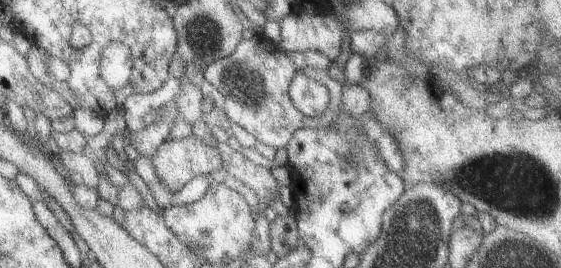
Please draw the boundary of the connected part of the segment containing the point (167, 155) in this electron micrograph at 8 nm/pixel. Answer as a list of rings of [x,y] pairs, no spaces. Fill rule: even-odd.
[[[191,133],[180,140],[163,141],[150,160],[157,179],[170,192],[181,189],[199,174],[221,168],[215,147],[204,144]]]

